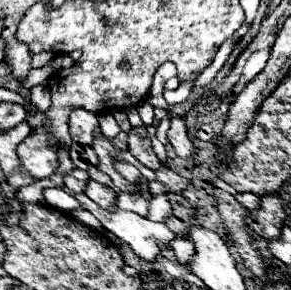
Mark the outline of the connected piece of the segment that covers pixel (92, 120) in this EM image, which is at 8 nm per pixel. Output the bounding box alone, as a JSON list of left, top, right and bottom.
[69,108,99,170]

